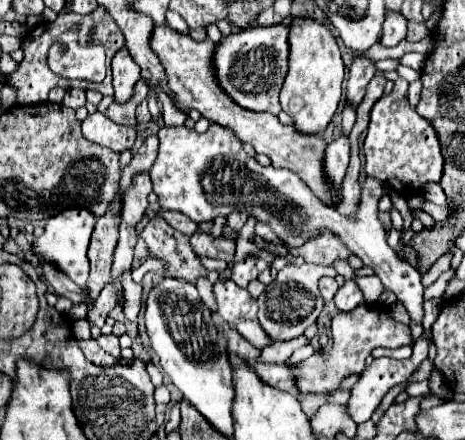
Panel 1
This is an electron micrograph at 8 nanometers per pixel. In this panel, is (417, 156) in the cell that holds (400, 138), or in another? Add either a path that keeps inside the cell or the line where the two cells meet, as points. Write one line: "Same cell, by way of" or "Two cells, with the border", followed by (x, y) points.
Same cell, by way of (414, 141)

